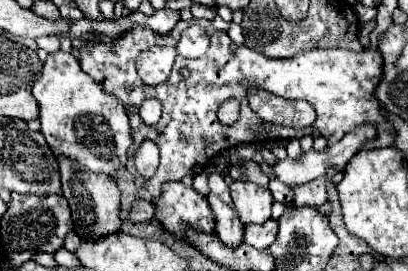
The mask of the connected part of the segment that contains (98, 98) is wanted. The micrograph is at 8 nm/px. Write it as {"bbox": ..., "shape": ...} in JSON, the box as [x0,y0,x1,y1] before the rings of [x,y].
{"bbox":[32,50,132,176],"shape":[[[58,50],[46,58],[42,78],[32,86],[32,94],[40,108],[42,134],[52,152],[80,162],[90,172],[118,176],[118,168],[126,164],[126,152],[132,144],[126,110],[116,96],[100,88],[80,68],[70,52]]]}

